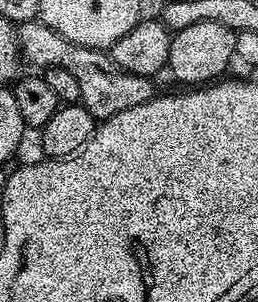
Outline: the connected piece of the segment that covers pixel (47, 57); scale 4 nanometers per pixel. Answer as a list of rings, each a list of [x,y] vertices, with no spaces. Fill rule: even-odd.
[[[40,18],[24,21],[17,28],[17,42],[26,65],[34,64],[37,70],[63,66],[63,70],[68,70],[75,77],[81,95],[80,103],[93,115],[94,121],[110,120],[115,114],[123,114],[123,110],[131,110],[131,106],[152,100],[155,95],[154,81],[150,77],[125,72],[109,57],[108,51],[79,46],[63,38],[63,34],[51,30],[51,26],[44,24]]]

